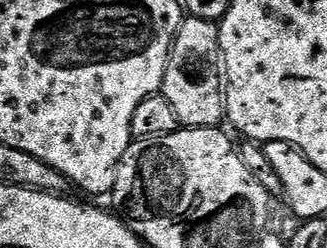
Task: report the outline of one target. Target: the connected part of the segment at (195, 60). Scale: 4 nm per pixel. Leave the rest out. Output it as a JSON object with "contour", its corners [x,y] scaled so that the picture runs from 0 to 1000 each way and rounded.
{"contour":[[[560,69],[514,226],[492,375],[526,419],[560,512],[676,512],[685,492],[685,270],[667,141],[670,93]]]}

